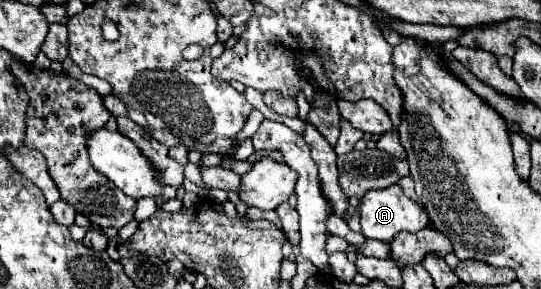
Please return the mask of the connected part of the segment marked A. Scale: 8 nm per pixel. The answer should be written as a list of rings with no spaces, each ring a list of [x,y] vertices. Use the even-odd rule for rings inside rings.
[[[399,185],[369,191],[361,199],[361,233],[367,239],[377,239],[377,241],[391,243],[397,233],[401,233],[401,231],[417,233],[417,231],[425,229],[427,225],[429,225],[429,219],[427,219],[427,213],[423,211],[423,207],[419,207],[417,201],[405,197],[403,189]]]

